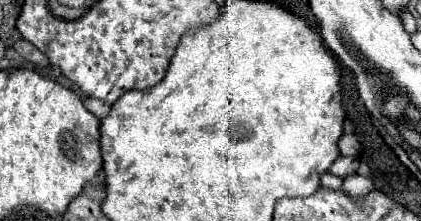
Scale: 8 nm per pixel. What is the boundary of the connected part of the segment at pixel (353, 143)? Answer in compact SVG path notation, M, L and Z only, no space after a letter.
M343 134L339 138L339 152L343 156L357 156L359 154L359 140L353 134Z

